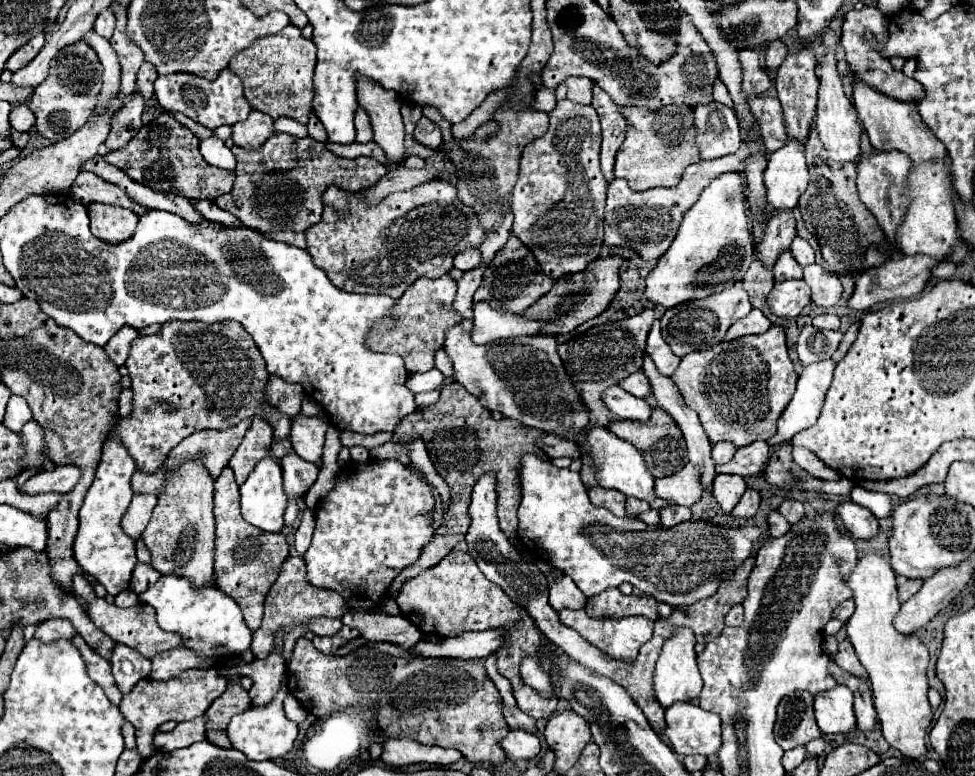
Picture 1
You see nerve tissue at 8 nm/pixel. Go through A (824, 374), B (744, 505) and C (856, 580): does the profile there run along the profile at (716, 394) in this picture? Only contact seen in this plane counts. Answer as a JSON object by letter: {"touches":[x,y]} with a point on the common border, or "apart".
{"A":{"touches":[785,406]},"B":"apart","C":"apart"}

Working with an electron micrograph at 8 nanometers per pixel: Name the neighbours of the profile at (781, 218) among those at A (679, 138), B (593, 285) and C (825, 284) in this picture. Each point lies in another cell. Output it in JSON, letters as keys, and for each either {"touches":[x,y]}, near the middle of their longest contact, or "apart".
{"A":"apart","B":"apart","C":"apart"}

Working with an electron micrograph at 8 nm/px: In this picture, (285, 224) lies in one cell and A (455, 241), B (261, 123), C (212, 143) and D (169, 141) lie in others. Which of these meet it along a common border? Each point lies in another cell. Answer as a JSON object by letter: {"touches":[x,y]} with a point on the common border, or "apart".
{"A":{"touches":[317,222]},"B":{"touches":[255,148]},"C":{"touches":[235,159]},"D":{"touches":[232,185]}}

